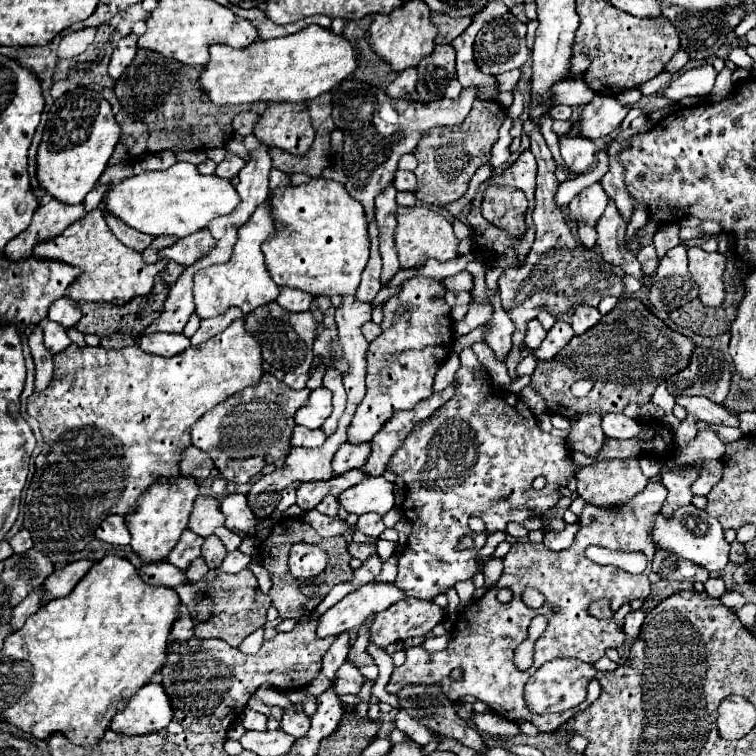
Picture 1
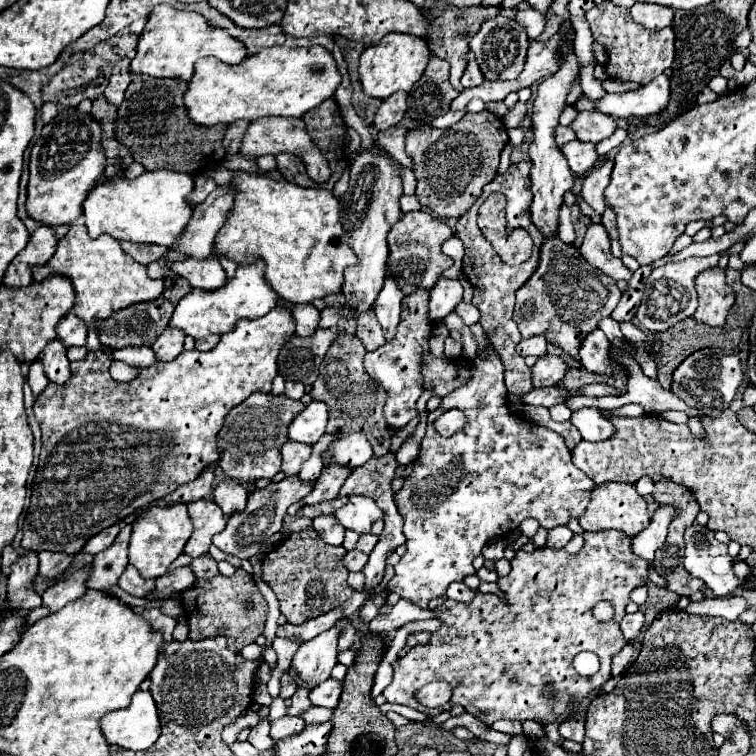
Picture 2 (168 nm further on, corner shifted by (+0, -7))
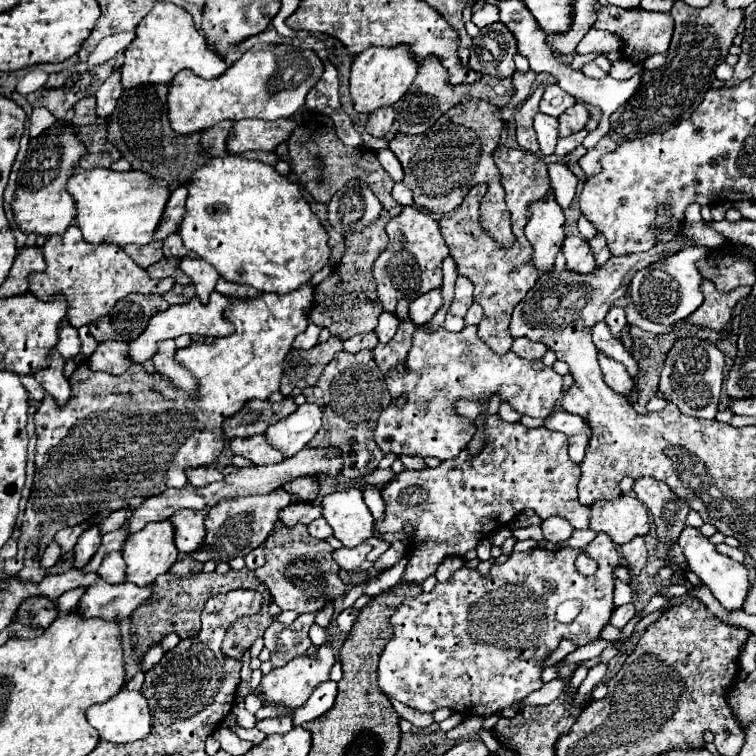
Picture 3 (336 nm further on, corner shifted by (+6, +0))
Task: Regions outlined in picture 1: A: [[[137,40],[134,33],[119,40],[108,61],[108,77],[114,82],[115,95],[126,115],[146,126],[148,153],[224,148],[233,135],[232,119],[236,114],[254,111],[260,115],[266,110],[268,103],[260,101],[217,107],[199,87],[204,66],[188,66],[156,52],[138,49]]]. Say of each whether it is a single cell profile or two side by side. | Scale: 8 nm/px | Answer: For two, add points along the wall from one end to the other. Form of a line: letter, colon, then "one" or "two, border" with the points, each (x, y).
A: two, border (138, 49), (131, 62), (114, 82)

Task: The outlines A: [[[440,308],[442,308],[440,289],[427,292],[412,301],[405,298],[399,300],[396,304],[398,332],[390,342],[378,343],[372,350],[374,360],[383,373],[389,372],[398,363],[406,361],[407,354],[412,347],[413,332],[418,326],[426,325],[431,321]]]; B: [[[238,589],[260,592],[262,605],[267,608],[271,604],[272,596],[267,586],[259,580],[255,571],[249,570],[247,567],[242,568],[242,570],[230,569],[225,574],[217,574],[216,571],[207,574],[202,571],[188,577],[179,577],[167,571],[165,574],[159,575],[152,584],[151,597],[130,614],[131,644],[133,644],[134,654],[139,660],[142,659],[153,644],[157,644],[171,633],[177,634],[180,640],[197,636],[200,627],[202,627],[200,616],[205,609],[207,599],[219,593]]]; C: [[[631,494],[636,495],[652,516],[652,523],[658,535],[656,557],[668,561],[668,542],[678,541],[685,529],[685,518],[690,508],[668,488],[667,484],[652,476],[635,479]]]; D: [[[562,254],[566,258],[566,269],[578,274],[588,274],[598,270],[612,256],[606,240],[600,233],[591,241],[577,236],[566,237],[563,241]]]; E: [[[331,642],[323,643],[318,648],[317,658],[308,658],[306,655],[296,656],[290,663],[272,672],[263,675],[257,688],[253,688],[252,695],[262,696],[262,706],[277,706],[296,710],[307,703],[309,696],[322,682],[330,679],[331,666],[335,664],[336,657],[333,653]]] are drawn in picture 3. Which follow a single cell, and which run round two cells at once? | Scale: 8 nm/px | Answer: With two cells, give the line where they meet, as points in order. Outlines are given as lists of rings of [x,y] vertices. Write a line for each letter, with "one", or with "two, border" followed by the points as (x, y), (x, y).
A: two, border (410, 301), (406, 312), (407, 317), (417, 327)
B: one
C: one
D: two, border (589, 241), (588, 246), (594, 257), (593, 270)
E: one

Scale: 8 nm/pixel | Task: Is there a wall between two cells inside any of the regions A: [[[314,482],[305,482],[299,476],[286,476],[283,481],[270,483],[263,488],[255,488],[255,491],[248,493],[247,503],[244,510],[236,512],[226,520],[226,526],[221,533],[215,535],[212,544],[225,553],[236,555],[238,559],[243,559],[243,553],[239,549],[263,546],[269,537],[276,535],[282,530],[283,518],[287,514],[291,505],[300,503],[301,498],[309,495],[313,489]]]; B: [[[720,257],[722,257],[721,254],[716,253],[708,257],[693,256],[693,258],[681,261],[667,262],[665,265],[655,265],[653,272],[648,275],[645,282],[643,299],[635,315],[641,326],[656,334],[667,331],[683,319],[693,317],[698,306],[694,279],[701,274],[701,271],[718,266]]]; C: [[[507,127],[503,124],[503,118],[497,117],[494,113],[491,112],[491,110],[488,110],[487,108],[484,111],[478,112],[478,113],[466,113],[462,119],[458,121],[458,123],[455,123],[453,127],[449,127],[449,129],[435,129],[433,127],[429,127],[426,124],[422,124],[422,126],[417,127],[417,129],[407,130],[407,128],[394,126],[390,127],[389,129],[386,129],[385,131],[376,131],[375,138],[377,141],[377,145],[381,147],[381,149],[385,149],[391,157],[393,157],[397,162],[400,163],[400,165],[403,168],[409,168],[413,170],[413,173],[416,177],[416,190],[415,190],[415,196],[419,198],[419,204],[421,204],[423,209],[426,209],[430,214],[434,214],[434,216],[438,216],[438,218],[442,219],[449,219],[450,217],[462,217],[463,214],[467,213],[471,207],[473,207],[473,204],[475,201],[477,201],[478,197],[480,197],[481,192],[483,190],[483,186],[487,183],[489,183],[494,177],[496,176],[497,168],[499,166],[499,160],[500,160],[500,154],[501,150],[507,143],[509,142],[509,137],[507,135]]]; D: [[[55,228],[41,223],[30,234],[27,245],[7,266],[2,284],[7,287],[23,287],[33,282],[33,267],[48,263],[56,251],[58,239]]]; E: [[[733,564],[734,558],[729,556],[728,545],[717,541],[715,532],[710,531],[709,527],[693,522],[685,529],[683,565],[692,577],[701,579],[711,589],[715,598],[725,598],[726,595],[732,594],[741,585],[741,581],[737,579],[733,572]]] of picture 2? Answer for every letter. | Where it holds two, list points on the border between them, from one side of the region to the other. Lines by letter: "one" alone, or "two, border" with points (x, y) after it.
A: one
B: one
C: two, border (409, 131), (405, 136), (404, 150), (412, 161), (412, 169)
D: one
E: one

